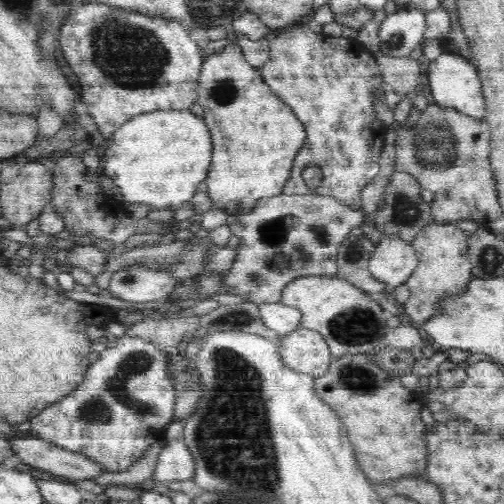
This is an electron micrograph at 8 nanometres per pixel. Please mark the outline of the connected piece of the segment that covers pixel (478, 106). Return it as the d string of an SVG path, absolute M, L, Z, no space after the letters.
M443 52L430 63L429 68L428 86L434 102L438 102L442 107L456 108L456 111L472 118L485 119L485 98L480 90L482 86L480 86L480 78L478 78L474 61Z

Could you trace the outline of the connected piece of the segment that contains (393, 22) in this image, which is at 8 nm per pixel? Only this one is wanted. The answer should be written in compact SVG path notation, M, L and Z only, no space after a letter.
M411 6L399 8L394 14L386 15L379 30L380 51L388 57L409 57L413 50L422 48L425 42L425 12Z

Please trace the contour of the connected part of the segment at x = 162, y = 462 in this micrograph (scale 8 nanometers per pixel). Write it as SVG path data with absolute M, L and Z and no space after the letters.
M175 442L158 455L154 478L158 482L187 481L195 476L195 463L186 443Z

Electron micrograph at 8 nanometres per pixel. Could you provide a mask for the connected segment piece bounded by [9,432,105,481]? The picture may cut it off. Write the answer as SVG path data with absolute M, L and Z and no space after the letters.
M31 432L14 438L9 448L16 455L15 461L46 470L65 480L93 480L105 472L104 468L89 461L89 458L61 449Z

